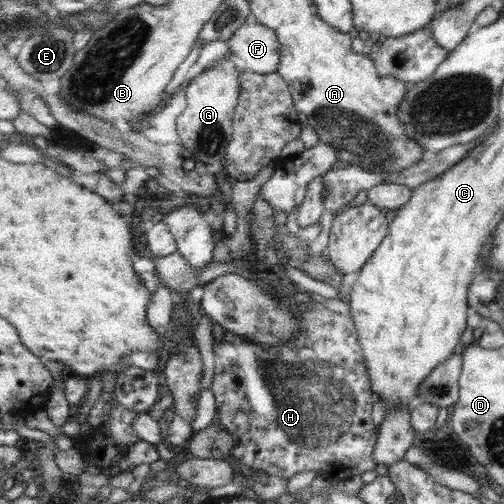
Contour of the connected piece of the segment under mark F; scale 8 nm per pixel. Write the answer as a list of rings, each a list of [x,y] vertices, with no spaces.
[[[263,24],[241,26],[230,39],[232,60],[243,70],[258,74],[279,73],[282,64],[282,45],[277,32]]]

